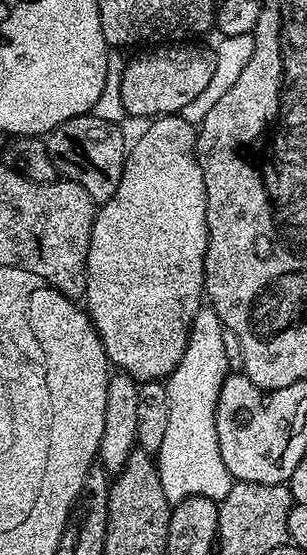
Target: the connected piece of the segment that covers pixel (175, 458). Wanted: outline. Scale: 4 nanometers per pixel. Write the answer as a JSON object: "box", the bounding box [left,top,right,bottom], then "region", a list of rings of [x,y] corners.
{"box":[156,305,236,505],"region":[[[204,305],[196,313],[188,333],[188,345],[180,365],[165,380],[168,393],[168,430],[156,453],[160,485],[164,485],[164,497],[177,505],[192,497],[204,497],[221,501],[228,497],[236,482],[220,457],[220,441],[216,437],[216,409],[220,391],[232,364],[224,353],[224,328],[213,307]]]}

